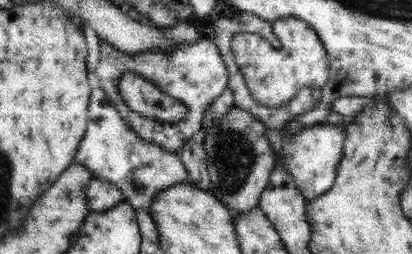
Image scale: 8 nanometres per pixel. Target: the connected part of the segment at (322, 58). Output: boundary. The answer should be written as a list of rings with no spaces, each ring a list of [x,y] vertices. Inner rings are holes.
[[[288,16],[278,18],[272,22],[274,35],[282,44],[278,50],[282,54],[282,60],[274,60],[272,68],[262,66],[258,60],[258,46],[248,48],[250,38],[254,35],[247,33],[235,34],[232,38],[231,49],[235,57],[236,64],[244,77],[246,86],[254,100],[267,107],[277,107],[286,110],[290,100],[301,92],[302,88],[322,88],[330,80],[330,67],[328,67],[327,51],[320,37],[302,20]]]

